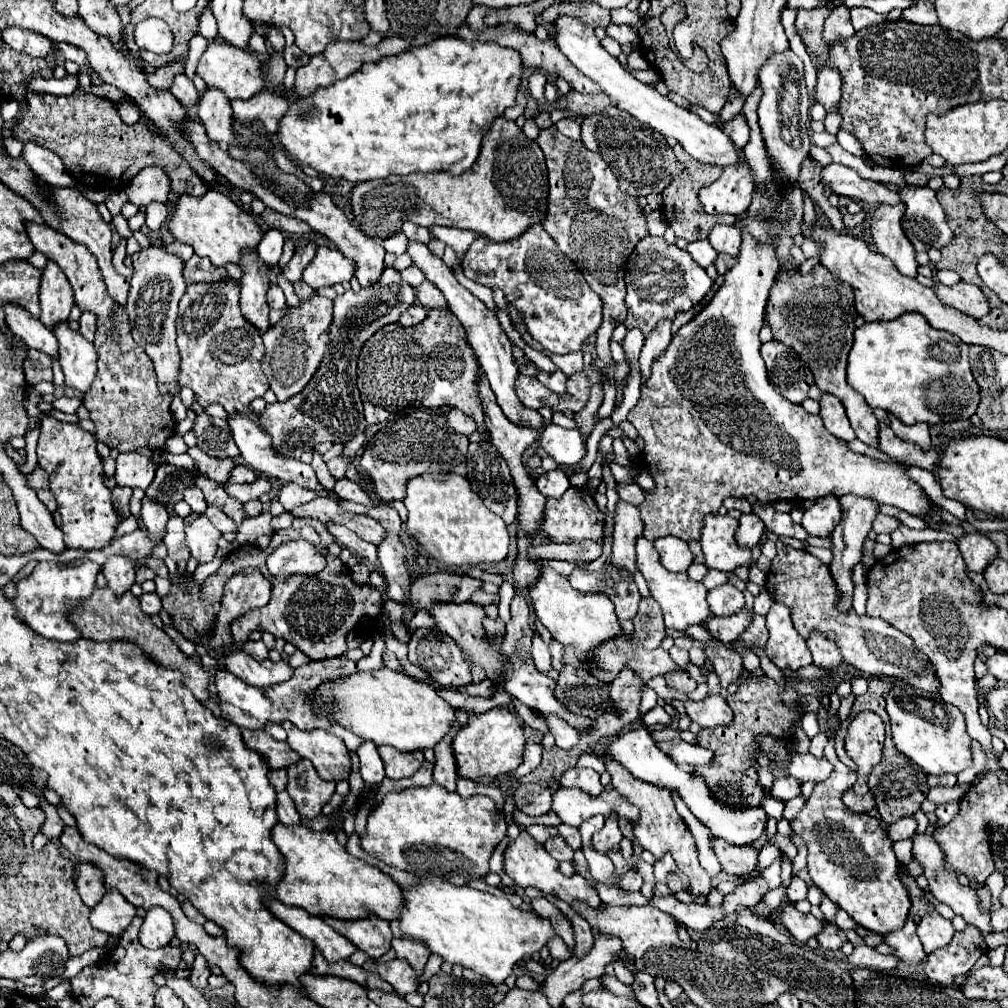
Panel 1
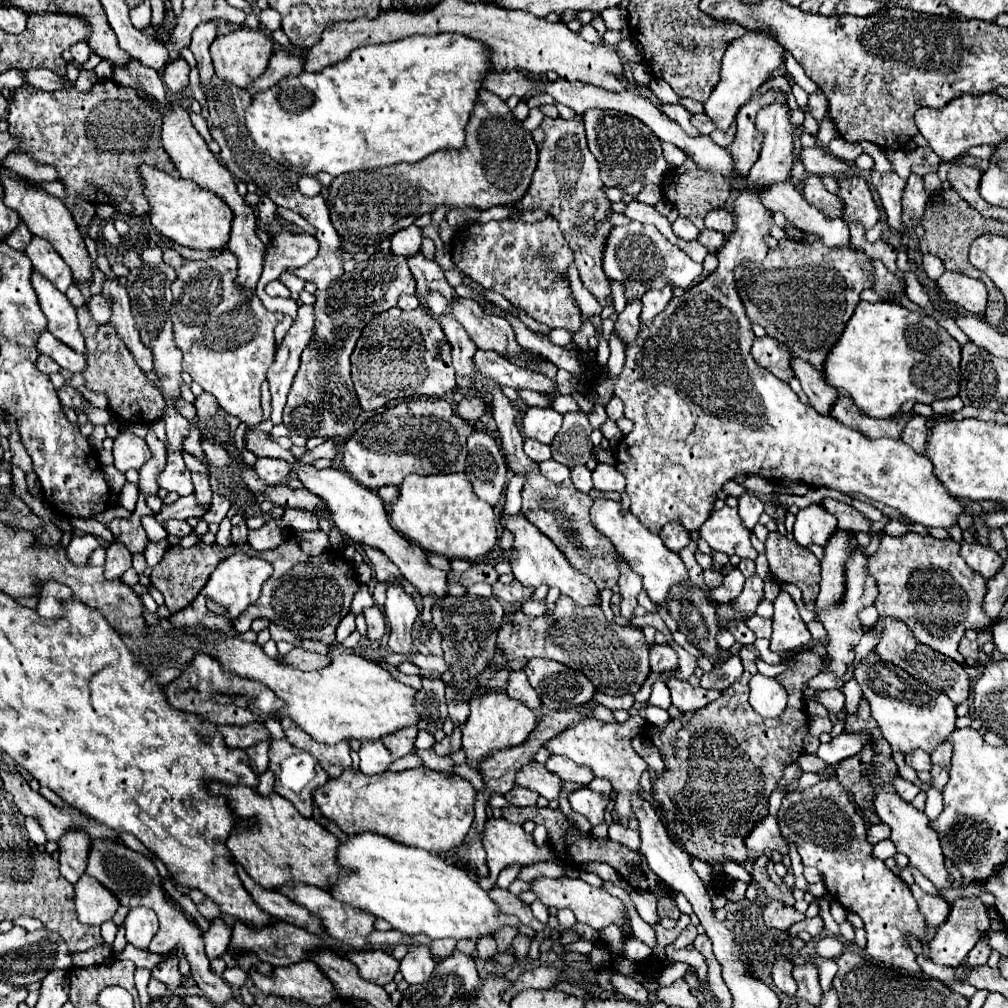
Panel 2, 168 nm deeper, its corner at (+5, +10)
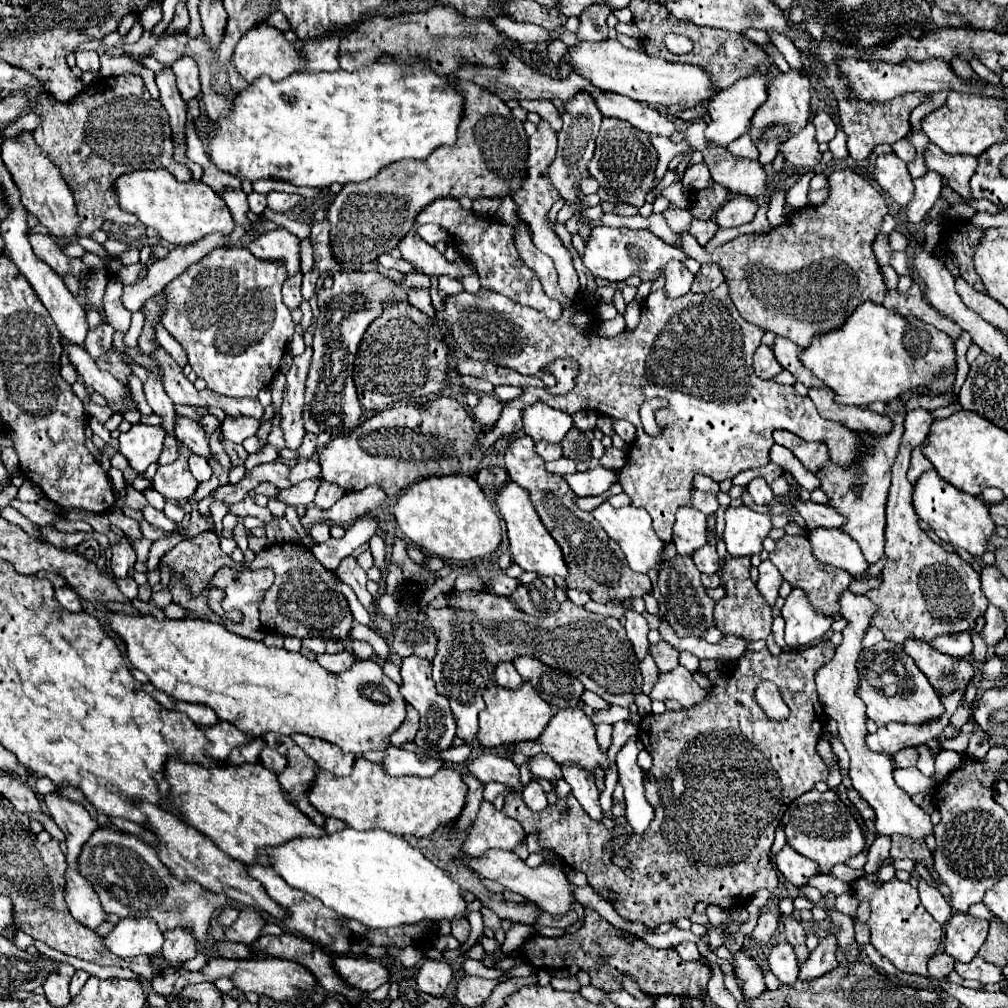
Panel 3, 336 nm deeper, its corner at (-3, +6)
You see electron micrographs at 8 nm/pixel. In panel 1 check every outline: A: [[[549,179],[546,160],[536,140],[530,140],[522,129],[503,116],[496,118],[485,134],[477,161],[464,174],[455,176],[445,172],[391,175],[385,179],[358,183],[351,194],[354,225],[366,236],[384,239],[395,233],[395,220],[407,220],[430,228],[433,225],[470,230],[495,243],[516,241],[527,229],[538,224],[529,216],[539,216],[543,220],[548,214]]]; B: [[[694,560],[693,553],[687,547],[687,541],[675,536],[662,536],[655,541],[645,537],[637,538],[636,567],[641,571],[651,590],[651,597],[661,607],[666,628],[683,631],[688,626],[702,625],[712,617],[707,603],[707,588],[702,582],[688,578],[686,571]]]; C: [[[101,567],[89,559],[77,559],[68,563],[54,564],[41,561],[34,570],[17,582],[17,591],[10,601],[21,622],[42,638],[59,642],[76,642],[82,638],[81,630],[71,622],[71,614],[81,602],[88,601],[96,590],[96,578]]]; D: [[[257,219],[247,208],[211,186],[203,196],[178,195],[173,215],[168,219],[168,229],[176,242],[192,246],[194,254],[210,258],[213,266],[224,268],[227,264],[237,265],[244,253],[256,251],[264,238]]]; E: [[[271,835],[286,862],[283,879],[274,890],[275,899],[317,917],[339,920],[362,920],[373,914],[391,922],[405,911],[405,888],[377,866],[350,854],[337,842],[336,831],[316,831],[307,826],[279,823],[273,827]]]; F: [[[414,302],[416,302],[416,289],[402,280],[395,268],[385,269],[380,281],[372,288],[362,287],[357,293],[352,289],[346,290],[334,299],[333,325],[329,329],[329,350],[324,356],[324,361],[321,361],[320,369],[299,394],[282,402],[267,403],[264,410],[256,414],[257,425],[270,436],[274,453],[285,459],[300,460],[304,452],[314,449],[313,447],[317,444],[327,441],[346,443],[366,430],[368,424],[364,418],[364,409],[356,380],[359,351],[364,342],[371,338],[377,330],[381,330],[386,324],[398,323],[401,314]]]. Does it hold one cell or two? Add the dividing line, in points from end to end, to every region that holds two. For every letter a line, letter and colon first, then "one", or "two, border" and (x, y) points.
A: one
B: two, border (654, 541), (654, 548), (660, 562), (670, 571), (685, 572)
C: one
D: one
E: one
F: one

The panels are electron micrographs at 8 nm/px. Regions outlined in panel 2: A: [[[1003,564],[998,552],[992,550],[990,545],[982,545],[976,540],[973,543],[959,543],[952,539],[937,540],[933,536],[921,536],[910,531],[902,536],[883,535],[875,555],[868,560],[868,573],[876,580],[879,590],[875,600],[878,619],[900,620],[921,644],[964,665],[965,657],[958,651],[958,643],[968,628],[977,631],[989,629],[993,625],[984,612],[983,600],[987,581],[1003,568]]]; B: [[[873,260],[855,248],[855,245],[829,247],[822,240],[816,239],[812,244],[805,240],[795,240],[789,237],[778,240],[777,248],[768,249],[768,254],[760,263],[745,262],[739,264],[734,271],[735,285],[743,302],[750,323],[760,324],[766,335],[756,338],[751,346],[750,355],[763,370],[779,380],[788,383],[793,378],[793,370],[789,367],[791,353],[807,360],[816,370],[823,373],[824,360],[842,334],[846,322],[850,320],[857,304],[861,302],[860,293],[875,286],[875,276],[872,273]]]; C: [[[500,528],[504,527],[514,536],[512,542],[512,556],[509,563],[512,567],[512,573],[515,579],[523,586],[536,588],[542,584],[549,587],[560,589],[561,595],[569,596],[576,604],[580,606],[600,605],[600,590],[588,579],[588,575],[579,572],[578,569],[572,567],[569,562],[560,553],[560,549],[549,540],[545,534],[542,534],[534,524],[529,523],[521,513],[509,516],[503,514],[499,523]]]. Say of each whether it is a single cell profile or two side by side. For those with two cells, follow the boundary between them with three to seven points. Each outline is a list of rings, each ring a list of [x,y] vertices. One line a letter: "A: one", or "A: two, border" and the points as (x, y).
A: two, border (961, 543), (959, 554), (965, 563), (986, 581)
B: two, border (766, 335), (778, 339), (790, 353)
C: one

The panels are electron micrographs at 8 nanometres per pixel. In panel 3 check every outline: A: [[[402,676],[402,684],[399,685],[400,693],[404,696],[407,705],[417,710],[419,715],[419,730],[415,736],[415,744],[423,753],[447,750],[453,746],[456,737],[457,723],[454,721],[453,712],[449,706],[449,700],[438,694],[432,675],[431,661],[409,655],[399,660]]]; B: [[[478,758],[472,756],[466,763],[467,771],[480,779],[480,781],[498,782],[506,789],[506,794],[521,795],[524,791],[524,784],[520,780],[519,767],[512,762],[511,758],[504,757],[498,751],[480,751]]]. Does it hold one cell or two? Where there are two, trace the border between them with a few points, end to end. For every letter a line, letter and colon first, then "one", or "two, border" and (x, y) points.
A: one
B: one

